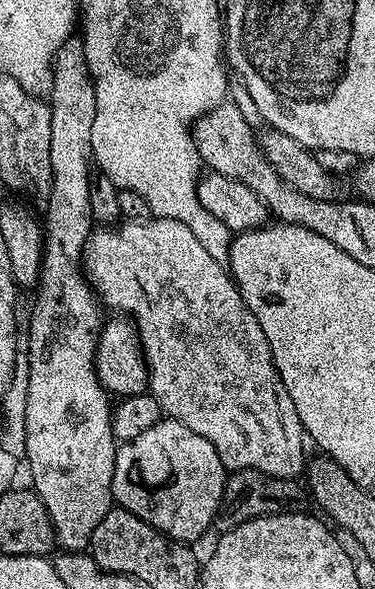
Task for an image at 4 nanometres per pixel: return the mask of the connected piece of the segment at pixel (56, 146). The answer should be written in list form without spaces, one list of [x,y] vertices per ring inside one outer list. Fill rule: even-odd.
[[[69,38],[60,46],[55,55],[51,66],[51,90],[49,93],[49,107],[51,109],[51,133],[49,134],[49,158],[53,162],[53,186],[50,196],[46,197],[47,218],[45,216],[45,227],[43,229],[43,265],[40,270],[39,283],[34,289],[35,305],[31,308],[31,325],[27,328],[25,339],[29,348],[29,392],[28,405],[25,409],[25,468],[31,471],[30,483],[33,490],[45,502],[45,510],[51,519],[51,525],[55,531],[55,539],[58,547],[63,550],[83,550],[90,545],[93,530],[97,530],[97,522],[105,518],[105,514],[113,507],[113,497],[111,494],[111,483],[113,482],[113,470],[115,469],[115,454],[117,451],[117,441],[111,433],[111,413],[113,411],[112,397],[103,389],[103,384],[95,373],[95,346],[99,341],[99,330],[101,319],[101,301],[95,294],[95,289],[91,287],[88,277],[81,271],[81,261],[83,258],[83,248],[87,245],[87,237],[93,231],[93,221],[90,212],[89,202],[89,182],[92,169],[87,169],[87,160],[92,159],[93,145],[91,135],[93,134],[93,118],[97,118],[97,98],[95,97],[95,83],[91,77],[91,71],[85,58],[83,41],[79,38]]]

